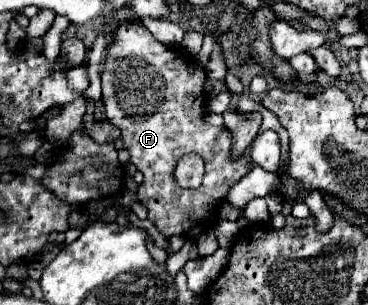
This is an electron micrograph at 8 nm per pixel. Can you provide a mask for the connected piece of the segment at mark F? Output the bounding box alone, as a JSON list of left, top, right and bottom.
[101,18,249,238]

